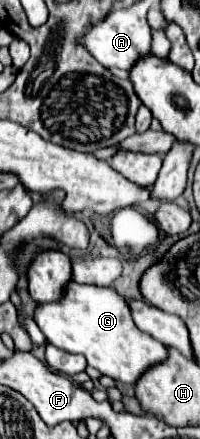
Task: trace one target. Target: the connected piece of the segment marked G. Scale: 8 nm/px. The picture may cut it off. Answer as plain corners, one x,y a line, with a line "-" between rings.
69,283
67,297
61,303
45,303
35,309
35,323
49,343
67,353
83,355
91,367
127,385
135,385
147,369
165,363
169,357
163,343
135,325
129,303
113,287

